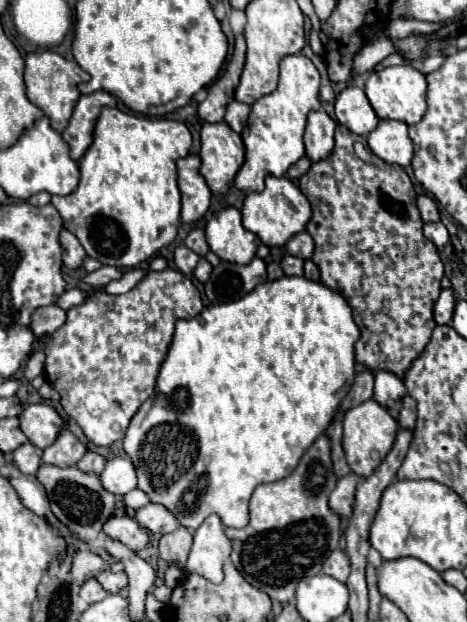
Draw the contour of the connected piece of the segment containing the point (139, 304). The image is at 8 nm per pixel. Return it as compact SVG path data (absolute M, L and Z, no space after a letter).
M173 268L149 272L133 290L121 296L109 296L101 290L89 292L91 298L85 304L67 310L67 322L49 336L49 342L41 338L41 346L43 352L47 354L45 360L47 382L59 392L63 410L83 428L85 436L95 446L109 446L125 436L125 430L135 412L147 398L155 394L157 376L169 352L175 322L179 318L195 318L197 314L203 312L203 304L199 290L193 286L193 282Z

